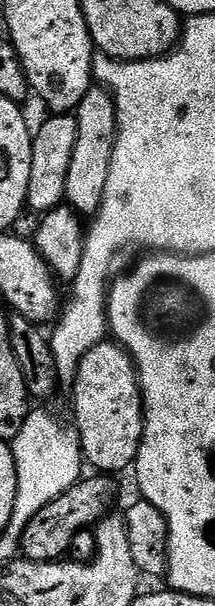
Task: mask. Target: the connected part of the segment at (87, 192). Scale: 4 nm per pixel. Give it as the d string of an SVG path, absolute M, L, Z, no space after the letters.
M91 85L76 109L74 120L76 149L72 149L72 165L68 165L65 202L79 216L90 217L102 204L104 185L108 185L108 169L112 165L112 153L118 136L118 118L113 95L101 85Z

